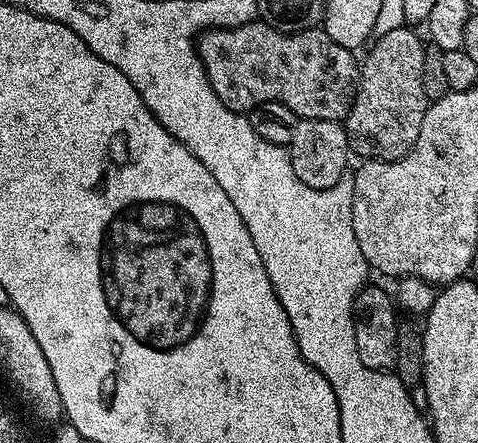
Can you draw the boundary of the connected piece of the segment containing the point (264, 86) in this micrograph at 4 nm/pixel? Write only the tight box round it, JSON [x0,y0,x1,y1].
[198,18,360,121]

